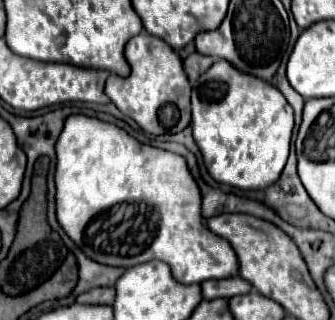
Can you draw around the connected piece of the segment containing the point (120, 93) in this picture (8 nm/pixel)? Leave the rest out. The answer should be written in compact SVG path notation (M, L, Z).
M142 31L128 41L126 59L132 67L130 75L110 75L106 81L106 95L112 103L152 135L178 133L186 129L190 125L190 83L182 69L180 55L160 37Z

